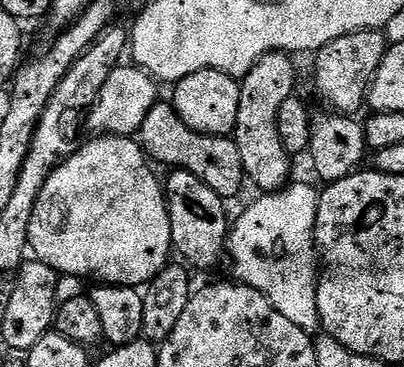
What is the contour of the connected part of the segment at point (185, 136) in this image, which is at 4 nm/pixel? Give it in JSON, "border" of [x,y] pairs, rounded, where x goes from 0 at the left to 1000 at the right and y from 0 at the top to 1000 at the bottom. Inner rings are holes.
{"border":[[[413,275],[389,278],[381,294],[351,327],[342,384],[356,401],[359,420],[379,444],[423,455],[433,447],[448,463],[468,463],[510,512],[530,512],[540,534],[572,545],[601,507],[609,507],[609,477],[599,447],[599,414],[572,373],[552,365],[493,365],[473,354],[441,316],[441,305]]]}

